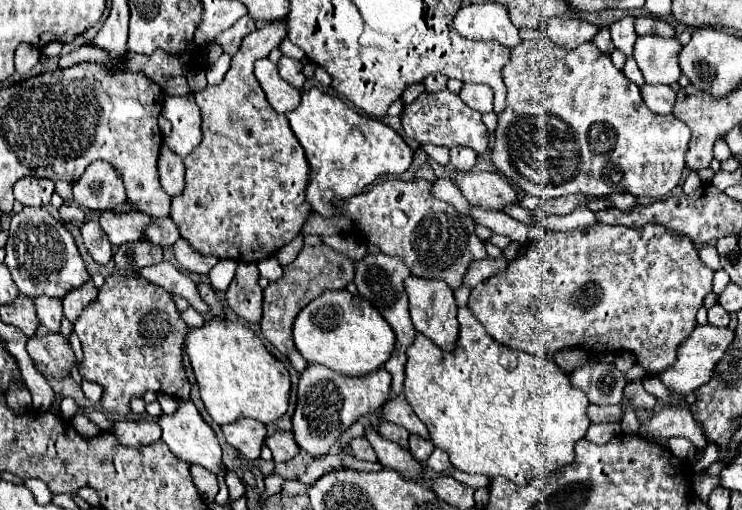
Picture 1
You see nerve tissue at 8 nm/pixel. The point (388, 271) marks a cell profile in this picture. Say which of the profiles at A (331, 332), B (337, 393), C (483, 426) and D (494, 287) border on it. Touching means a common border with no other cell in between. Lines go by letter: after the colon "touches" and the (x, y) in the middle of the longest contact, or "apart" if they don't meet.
A: touches (385, 320)
B: touches (391, 380)
C: touches (406, 361)
D: apart

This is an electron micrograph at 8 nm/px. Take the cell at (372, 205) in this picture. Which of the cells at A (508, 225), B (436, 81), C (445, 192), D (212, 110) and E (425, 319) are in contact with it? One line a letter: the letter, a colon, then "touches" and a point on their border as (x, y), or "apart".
A: touches (471, 219)
B: apart
C: touches (446, 202)
D: touches (304, 222)
E: touches (434, 279)

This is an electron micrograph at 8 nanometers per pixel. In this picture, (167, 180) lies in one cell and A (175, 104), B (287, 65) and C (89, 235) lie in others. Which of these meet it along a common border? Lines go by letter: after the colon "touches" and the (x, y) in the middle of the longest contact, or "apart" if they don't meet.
A: touches (172, 151)
B: apart
C: apart

